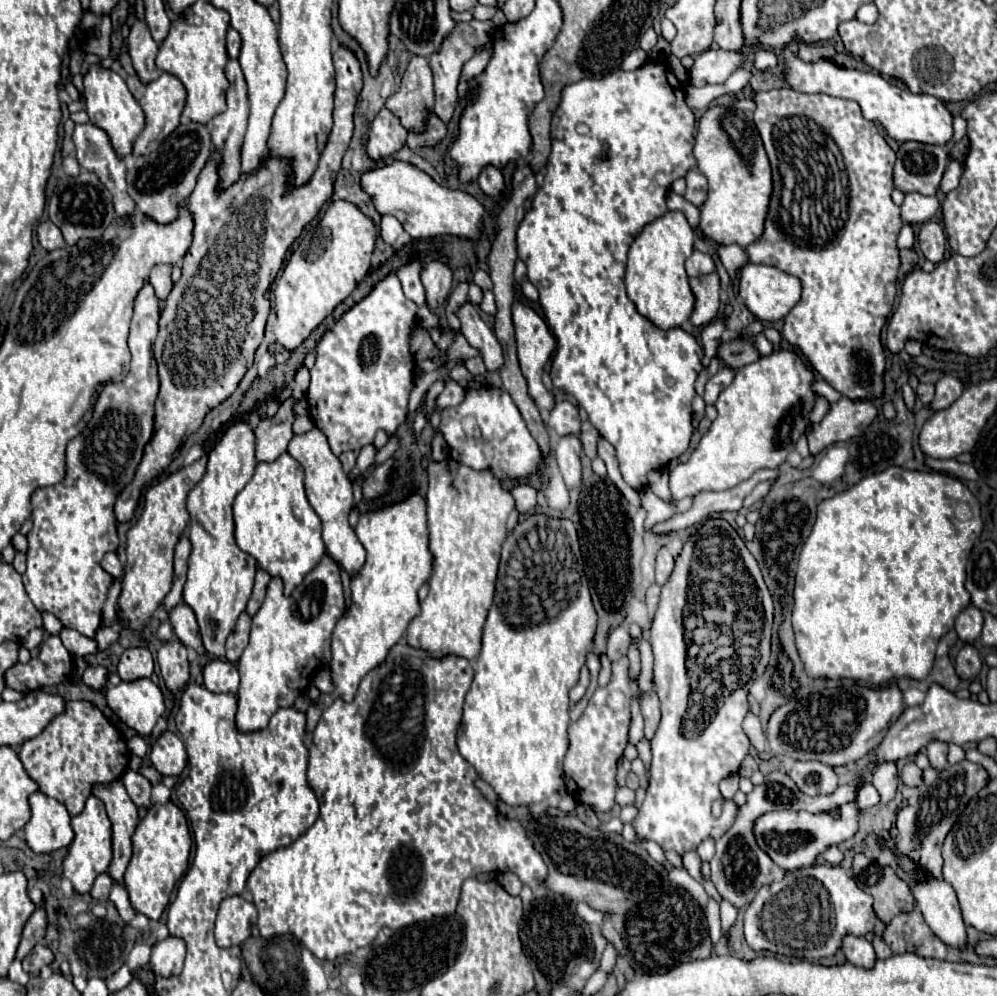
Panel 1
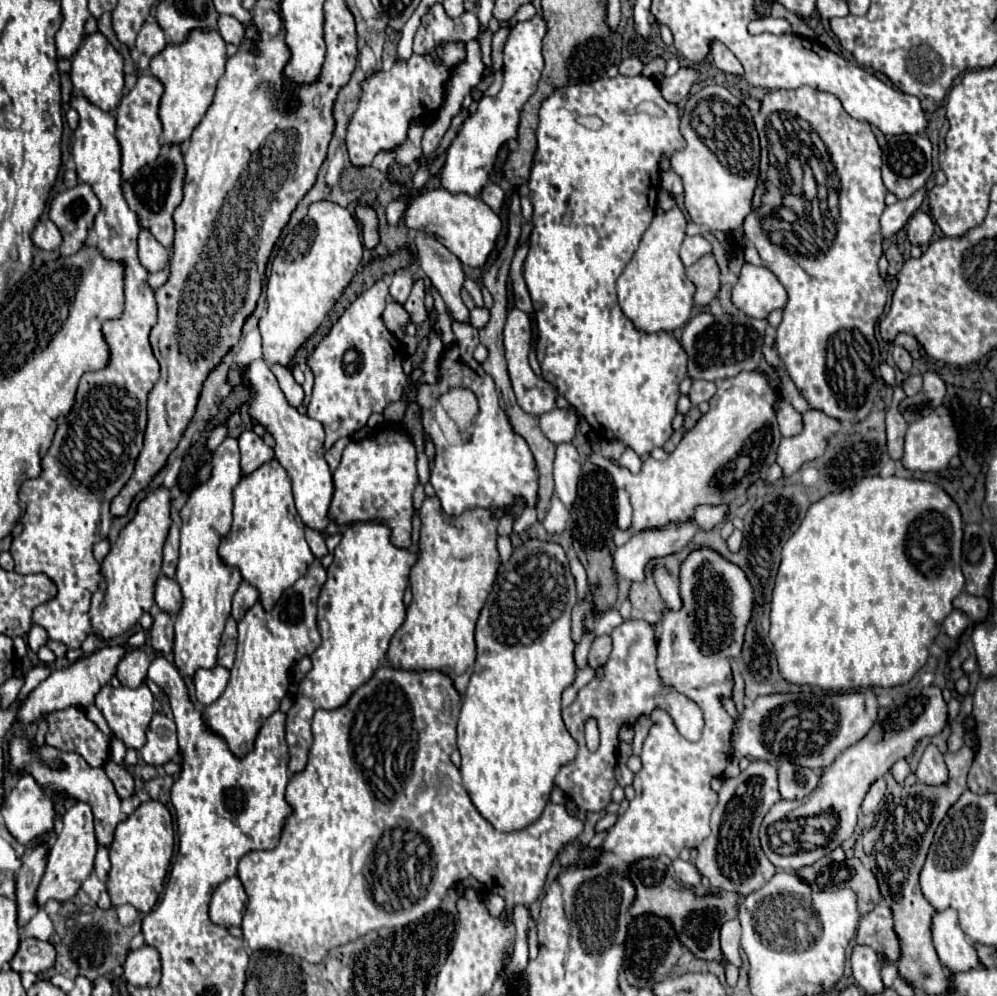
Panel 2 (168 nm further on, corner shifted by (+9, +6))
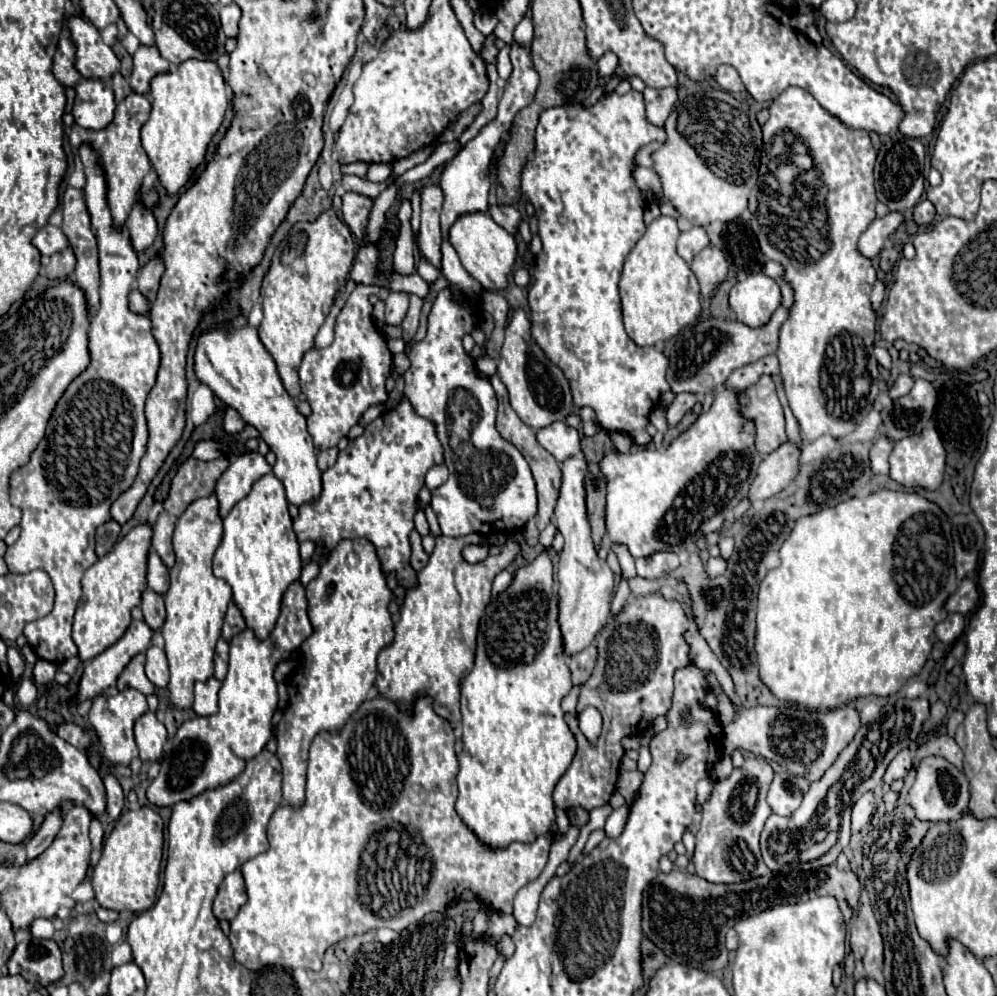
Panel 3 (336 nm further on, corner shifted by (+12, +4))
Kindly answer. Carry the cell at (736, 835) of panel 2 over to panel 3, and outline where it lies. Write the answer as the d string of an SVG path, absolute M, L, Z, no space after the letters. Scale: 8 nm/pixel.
M746 757L744 765L736 767L730 777L714 783L710 799L702 805L702 821L696 833L694 865L702 879L710 883L740 883L770 873L768 867L764 867L758 839L766 819L772 813L766 803L766 793L772 779L774 769L768 761L762 757Z

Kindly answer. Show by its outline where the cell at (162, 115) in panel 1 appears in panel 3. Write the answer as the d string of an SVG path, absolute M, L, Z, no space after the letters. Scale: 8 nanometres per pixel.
M130 93L122 103L118 103L116 109L118 109L118 115L114 115L112 123L102 131L82 129L82 127L74 125L72 133L70 133L70 143L74 147L90 145L96 151L98 165L102 167L104 177L106 177L106 203L110 207L112 221L114 221L116 229L122 229L132 205L136 203L136 195L142 185L142 179L150 171L150 159L140 143L140 127L146 123L152 107L150 107L150 101L146 95Z

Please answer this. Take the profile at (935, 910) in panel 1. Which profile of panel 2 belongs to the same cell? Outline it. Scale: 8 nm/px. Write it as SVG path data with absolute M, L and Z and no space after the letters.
M955 909L935 911L931 921L931 933L939 961L949 971L949 975L979 967L977 951L973 943L967 941L967 935L959 929Z

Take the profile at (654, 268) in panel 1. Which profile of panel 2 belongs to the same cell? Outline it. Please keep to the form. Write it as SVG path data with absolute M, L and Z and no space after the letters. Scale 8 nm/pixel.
M673 207L665 213L657 213L651 225L645 229L641 243L617 279L617 295L623 313L633 325L645 333L673 331L683 327L693 309L695 285L687 279L685 267L679 259L679 247L685 237L685 217Z

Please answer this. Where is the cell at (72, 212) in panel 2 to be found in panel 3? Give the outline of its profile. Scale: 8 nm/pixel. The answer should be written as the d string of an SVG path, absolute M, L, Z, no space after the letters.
M68 247L50 257L50 263L46 265L46 277L48 279L66 279L68 275L74 273L74 265L76 265L76 257L74 257L72 249Z

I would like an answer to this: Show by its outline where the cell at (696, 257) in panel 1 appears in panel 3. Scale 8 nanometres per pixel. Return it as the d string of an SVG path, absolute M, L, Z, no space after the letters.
M692 227L690 231L684 231L684 233L680 233L680 237L678 237L678 255L686 261L686 263L690 263L704 247L708 247L710 245L710 239L708 239L708 235L706 235L706 231L702 229L702 227Z

